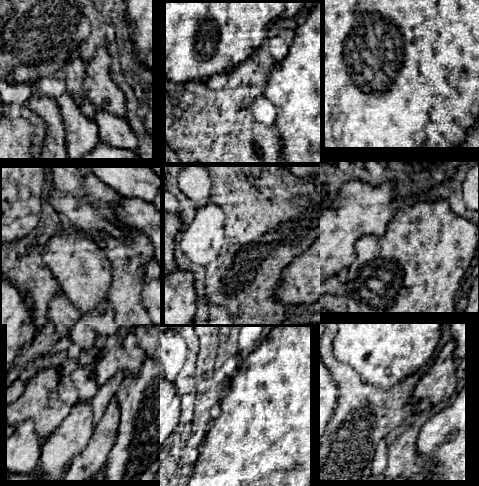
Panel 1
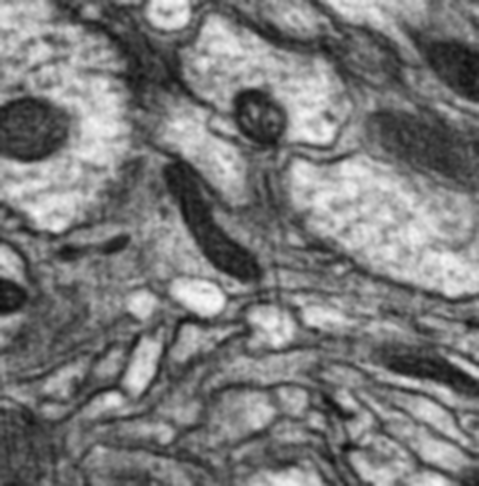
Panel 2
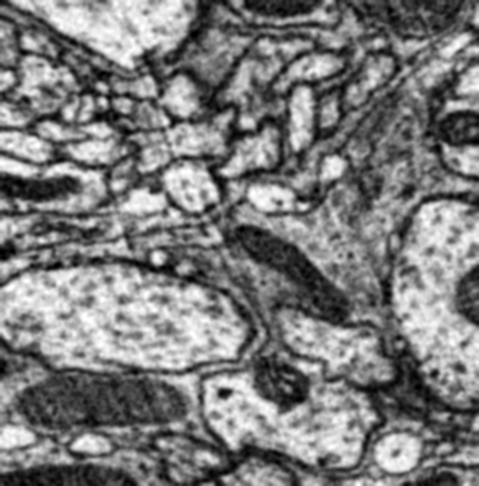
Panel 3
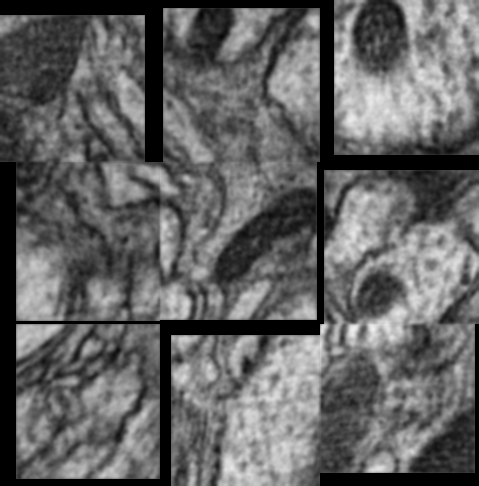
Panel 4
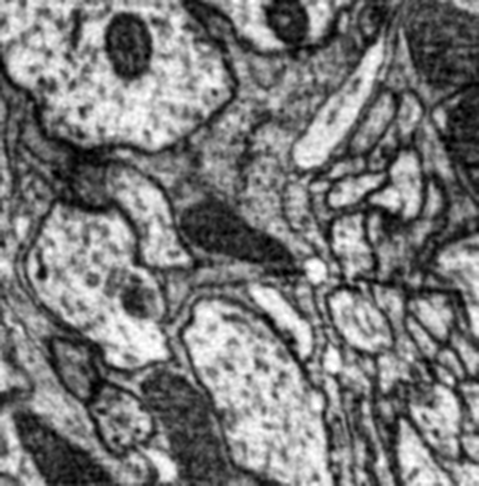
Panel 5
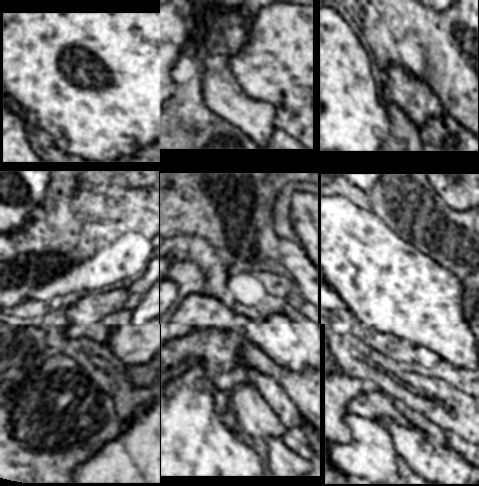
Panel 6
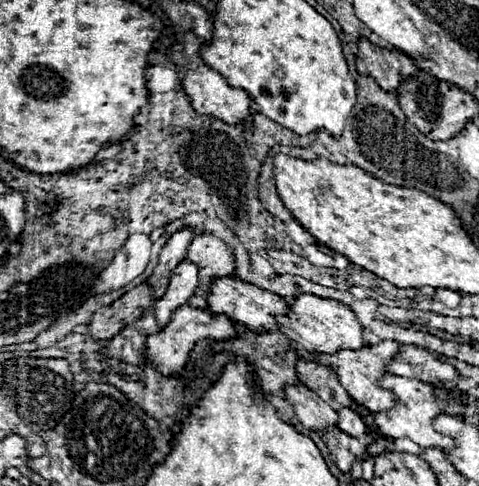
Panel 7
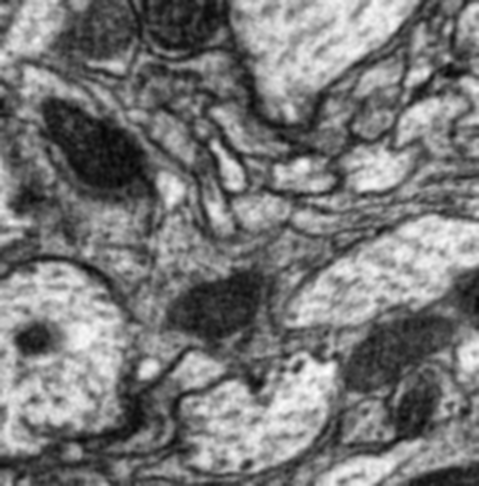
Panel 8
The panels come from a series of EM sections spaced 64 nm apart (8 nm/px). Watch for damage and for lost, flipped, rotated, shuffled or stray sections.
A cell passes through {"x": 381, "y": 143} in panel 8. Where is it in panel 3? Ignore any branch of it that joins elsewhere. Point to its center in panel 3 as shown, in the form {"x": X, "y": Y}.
{"x": 190, "y": 186}

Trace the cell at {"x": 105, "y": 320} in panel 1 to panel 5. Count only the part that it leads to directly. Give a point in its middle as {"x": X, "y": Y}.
{"x": 429, "y": 346}

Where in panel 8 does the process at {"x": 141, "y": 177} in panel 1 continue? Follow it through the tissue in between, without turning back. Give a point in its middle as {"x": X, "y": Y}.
{"x": 232, "y": 174}

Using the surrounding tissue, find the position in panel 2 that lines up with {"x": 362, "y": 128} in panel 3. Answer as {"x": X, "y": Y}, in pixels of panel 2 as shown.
{"x": 91, "y": 328}

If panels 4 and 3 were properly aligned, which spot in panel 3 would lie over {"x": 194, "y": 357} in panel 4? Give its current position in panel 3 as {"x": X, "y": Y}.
{"x": 159, "y": 206}

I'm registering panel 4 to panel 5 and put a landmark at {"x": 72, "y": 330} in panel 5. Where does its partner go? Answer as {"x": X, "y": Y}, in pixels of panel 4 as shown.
{"x": 438, "y": 320}

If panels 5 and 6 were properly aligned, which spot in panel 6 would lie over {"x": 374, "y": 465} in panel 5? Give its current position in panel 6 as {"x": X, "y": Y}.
{"x": 425, "y": 394}

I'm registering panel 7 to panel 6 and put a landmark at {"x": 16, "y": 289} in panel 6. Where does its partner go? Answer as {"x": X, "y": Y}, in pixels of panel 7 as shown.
{"x": 21, "y": 326}

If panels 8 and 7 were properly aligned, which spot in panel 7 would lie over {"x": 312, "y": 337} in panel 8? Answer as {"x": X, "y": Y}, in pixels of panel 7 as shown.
{"x": 304, "y": 151}

